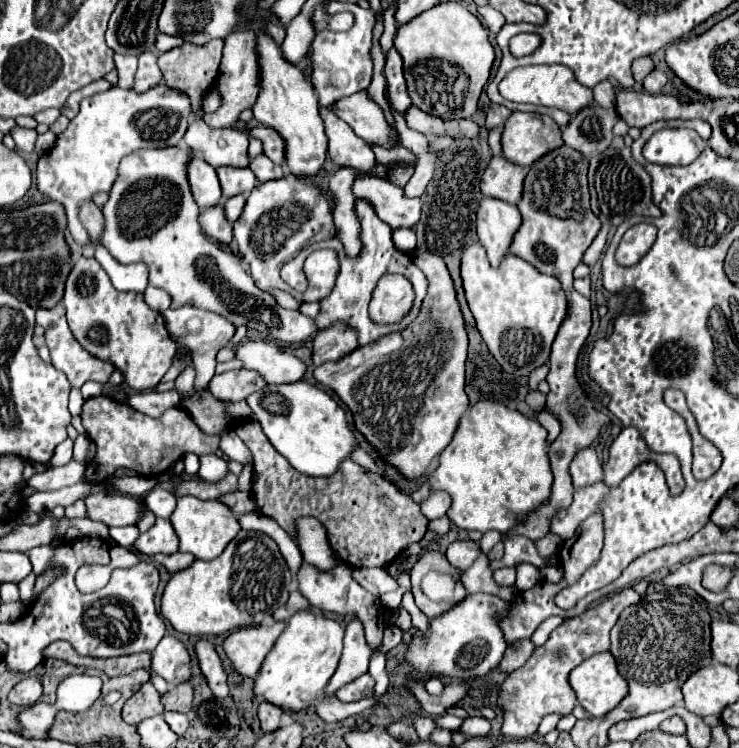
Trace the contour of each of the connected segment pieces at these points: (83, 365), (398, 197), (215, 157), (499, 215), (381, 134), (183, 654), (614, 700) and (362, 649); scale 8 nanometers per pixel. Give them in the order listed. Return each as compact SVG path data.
M59 304L55 310L43 310L43 308L36 309L36 324L45 328L45 344L51 352L51 358L53 358L53 366L61 372L67 374L69 382L73 388L81 388L87 380L95 380L95 382L101 382L105 384L109 380L109 376L113 374L115 366L109 364L107 360L97 360L95 356L91 356L77 340L75 336L71 334L69 326L67 326L67 318L65 318L65 308L63 304Z
M359 172L351 190L357 200L367 200L391 228L413 228L421 216L421 198L407 198L401 186L385 178Z
M201 118L193 120L185 132L185 142L197 154L219 168L219 166L249 166L247 146L249 134L235 128L209 128Z
M483 198L481 208L477 210L477 236L493 268L509 254L515 232L521 226L521 212L517 206L503 200Z
M367 90L341 98L331 110L351 126L351 130L371 146L393 148L399 144L399 132L385 120L385 114Z
M165 636L153 650L151 668L169 684L183 684L191 678L191 656L181 640Z
M611 652L595 654L573 668L569 684L575 690L579 704L599 718L611 712L627 696L627 682L617 672Z
M355 617L346 626L343 656L341 656L339 668L333 674L333 678L329 680L325 692L335 694L337 688L359 678L361 674L365 674L369 668L369 658L371 658L371 648L367 646L363 624Z

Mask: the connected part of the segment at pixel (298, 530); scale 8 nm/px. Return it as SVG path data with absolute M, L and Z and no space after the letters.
M313 516L295 520L295 542L303 554L303 562L307 564L315 564L317 568L333 568L341 562L329 546L325 526Z

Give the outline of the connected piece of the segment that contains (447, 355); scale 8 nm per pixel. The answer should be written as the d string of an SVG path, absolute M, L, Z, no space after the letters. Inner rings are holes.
M415 252L415 264L427 276L427 295L419 316L403 332L389 334L389 338L379 338L373 344L355 348L347 356L335 362L325 362L315 368L315 378L337 392L337 396L351 408L355 428L381 452L381 456L403 472L409 480L419 480L431 460L451 442L463 412L469 406L465 394L465 360L467 360L467 330L465 320L457 302L457 292L453 278L441 256L431 252Z

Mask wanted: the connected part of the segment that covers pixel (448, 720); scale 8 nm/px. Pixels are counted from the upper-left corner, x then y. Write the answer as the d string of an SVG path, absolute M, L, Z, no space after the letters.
M445 714L445 716L441 716L441 718L435 718L435 722L437 722L437 726L439 726L439 728L455 732L455 730L459 730L459 724L461 724L463 720L456 716L449 716L449 714Z

